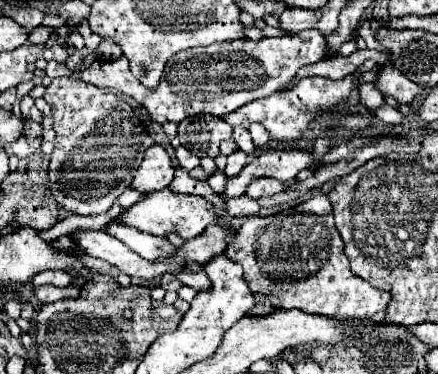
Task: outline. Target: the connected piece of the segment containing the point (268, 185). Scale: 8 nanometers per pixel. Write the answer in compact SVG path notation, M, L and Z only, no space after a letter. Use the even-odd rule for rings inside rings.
M260 177L258 181L252 181L246 189L246 195L250 197L274 197L276 193L284 191L284 183L280 181L274 181L274 179L268 179L268 177Z

